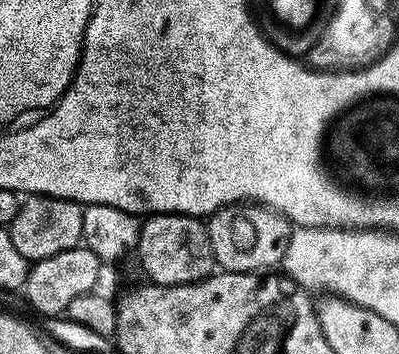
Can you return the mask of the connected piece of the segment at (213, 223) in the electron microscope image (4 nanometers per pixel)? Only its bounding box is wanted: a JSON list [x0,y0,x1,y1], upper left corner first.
[206,203,292,273]

